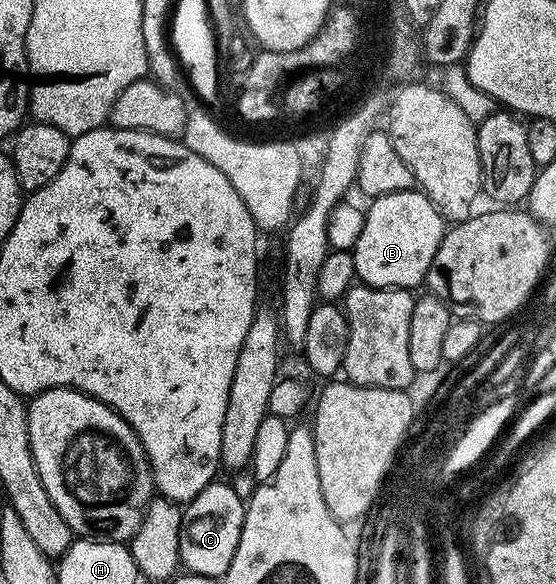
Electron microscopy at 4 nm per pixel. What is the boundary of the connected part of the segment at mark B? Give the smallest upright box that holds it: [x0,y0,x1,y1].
[353,190,445,290]

